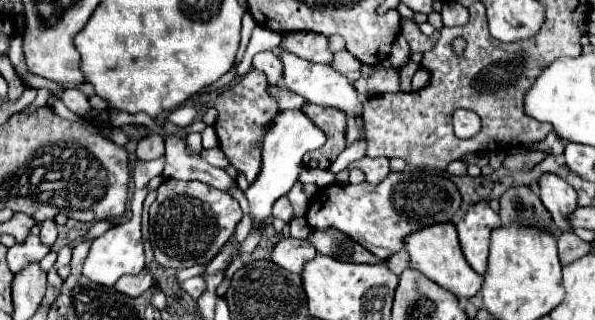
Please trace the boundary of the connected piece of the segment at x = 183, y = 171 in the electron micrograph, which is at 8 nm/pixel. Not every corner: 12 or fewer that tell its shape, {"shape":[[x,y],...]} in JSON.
{"shape":[[167,137],[163,179],[203,181],[229,189],[233,179],[203,157],[185,139]]}

